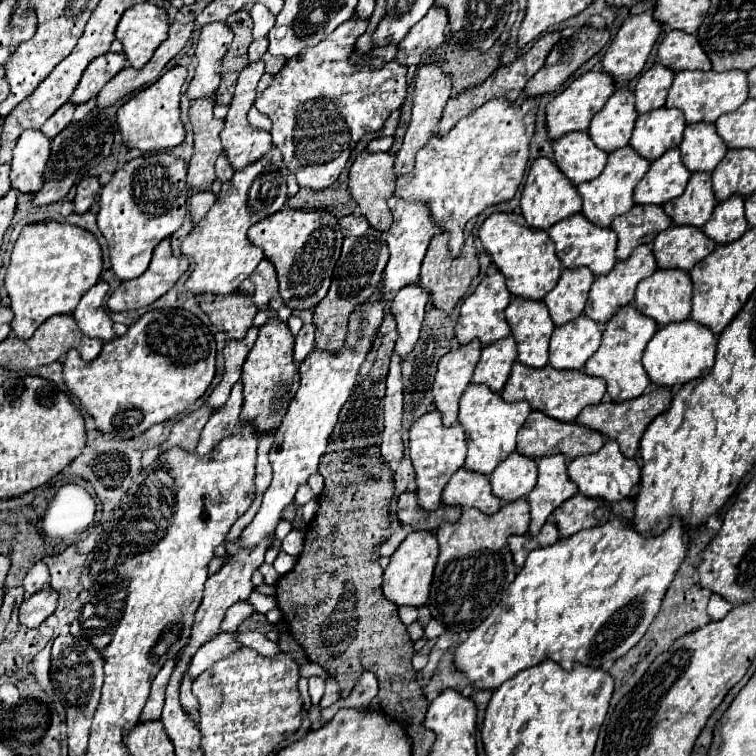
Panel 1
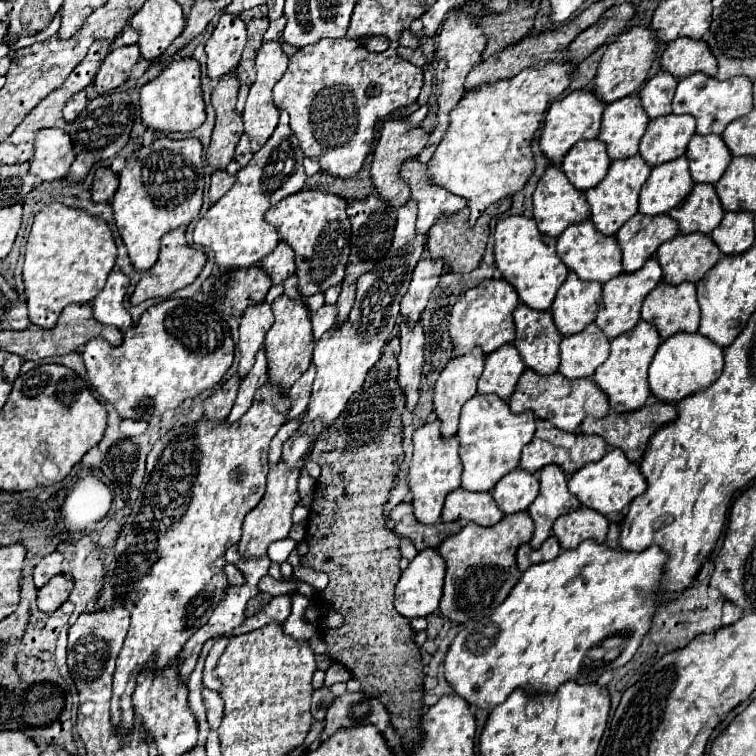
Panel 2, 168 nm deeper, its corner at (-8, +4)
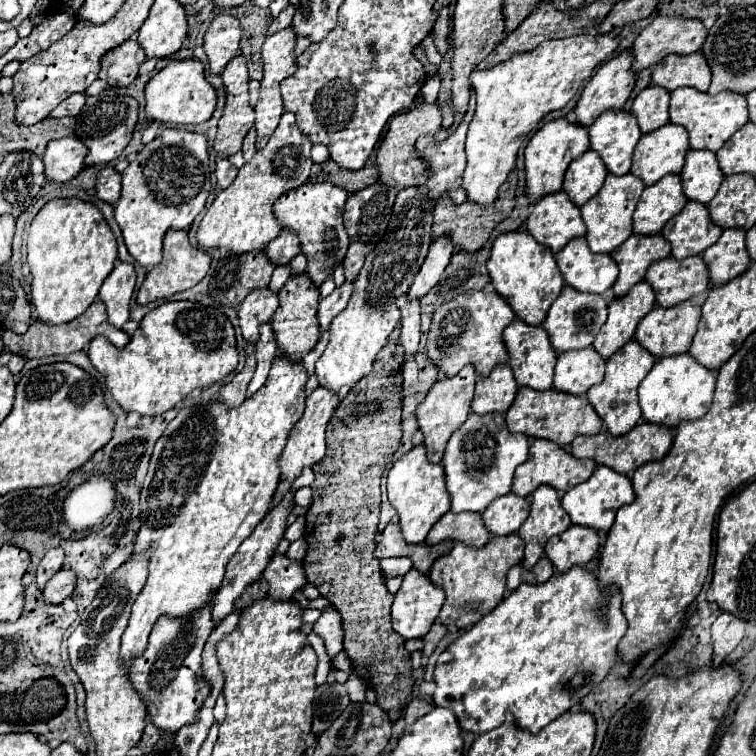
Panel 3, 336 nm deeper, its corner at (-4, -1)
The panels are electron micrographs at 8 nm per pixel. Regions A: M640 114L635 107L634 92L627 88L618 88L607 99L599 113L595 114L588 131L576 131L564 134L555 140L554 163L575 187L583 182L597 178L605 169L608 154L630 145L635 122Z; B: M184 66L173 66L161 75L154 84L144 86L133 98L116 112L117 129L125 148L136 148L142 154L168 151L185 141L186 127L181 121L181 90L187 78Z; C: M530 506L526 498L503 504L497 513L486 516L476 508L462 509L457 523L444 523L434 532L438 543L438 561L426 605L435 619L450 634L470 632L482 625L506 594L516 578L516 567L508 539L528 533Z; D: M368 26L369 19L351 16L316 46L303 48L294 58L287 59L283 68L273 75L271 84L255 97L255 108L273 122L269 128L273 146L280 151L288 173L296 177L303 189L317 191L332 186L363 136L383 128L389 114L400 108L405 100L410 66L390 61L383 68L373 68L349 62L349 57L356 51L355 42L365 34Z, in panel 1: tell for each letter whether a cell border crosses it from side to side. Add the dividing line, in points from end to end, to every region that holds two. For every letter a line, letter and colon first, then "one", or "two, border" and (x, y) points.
A: two, border (588, 131), (590, 139), (607, 155)
B: one
C: one
D: one

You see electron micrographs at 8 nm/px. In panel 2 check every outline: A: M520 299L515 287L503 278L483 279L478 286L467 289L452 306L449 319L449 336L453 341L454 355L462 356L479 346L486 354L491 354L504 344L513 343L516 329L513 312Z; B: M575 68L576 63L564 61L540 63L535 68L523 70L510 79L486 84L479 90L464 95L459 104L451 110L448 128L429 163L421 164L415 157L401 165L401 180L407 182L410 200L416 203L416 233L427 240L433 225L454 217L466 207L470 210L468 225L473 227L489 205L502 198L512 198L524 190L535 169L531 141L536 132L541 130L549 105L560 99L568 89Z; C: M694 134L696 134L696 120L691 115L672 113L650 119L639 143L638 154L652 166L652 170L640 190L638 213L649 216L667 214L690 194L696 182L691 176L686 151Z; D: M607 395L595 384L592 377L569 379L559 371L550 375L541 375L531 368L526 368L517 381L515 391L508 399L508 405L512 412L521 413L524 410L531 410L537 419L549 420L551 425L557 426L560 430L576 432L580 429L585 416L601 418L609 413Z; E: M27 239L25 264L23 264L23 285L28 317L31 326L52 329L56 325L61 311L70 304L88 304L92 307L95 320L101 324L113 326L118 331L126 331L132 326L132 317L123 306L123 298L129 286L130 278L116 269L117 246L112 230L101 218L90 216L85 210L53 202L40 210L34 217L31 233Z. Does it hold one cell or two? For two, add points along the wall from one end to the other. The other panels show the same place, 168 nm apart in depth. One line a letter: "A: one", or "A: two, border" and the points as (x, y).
A: one
B: two, border (426, 164), (424, 175), (431, 182), (461, 196), (466, 201), (466, 206)
C: two, border (685, 155), (679, 155), (652, 167)
D: one
E: two, border (114, 267), (108, 274), (104, 285), (91, 302)

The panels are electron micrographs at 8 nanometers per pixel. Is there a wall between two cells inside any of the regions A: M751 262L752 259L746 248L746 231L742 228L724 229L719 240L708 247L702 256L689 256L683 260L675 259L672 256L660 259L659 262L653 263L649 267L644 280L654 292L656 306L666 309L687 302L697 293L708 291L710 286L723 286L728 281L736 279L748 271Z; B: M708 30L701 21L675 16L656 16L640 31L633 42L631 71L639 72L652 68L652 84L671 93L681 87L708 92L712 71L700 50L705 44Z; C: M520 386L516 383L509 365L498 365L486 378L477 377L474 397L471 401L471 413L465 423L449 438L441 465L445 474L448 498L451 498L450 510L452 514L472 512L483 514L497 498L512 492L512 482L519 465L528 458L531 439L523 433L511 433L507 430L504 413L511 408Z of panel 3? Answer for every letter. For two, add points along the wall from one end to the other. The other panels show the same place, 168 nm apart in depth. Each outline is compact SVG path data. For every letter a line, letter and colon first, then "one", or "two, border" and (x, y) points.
A: two, border (702, 256), (707, 271), (710, 285)
B: two, border (699, 50), (688, 54), (669, 54), (651, 67)
C: two, border (472, 412), (480, 415), (488, 413), (503, 414)

